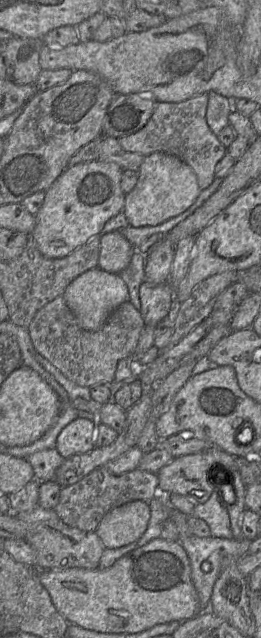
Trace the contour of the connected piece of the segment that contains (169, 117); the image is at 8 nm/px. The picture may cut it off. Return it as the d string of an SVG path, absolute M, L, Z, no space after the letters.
M207 93L178 103L156 102L146 125L136 133L120 138L119 144L125 151L139 153L144 157L154 152L177 156L194 171L200 189L205 189L212 184L216 177L216 166L227 153L227 148L221 144L206 122L207 106Z

